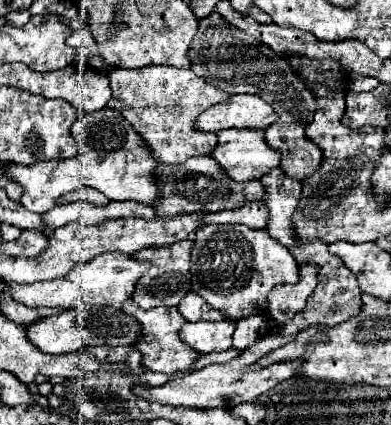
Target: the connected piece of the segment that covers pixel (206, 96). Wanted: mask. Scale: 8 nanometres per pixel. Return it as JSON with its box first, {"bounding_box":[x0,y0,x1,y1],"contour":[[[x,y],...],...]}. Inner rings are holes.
{"bounding_box":[108,65,229,163],"contour":[[[148,65],[142,69],[112,69],[108,73],[112,97],[108,107],[122,113],[136,133],[146,141],[152,157],[160,163],[184,163],[190,157],[210,155],[216,145],[214,133],[194,129],[198,115],[209,107],[229,98],[229,94],[207,83],[190,69],[176,69],[170,65]],[[192,79],[190,91],[180,91],[184,81]]]}

